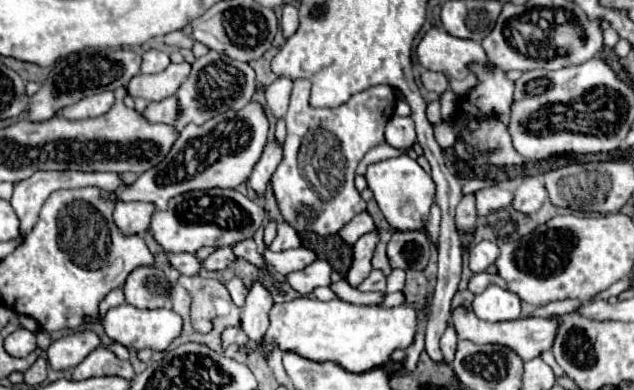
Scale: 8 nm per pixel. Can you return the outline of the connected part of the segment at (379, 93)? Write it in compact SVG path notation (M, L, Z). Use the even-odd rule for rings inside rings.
M295 80L291 104L285 116L287 138L281 164L271 176L271 188L277 206L287 224L297 232L335 234L355 214L363 212L367 202L355 188L355 170L361 158L383 142L383 130L395 110L395 88L371 86L353 94L339 108L313 108L307 100L307 80ZM309 136L309 168L301 160L301 144Z

